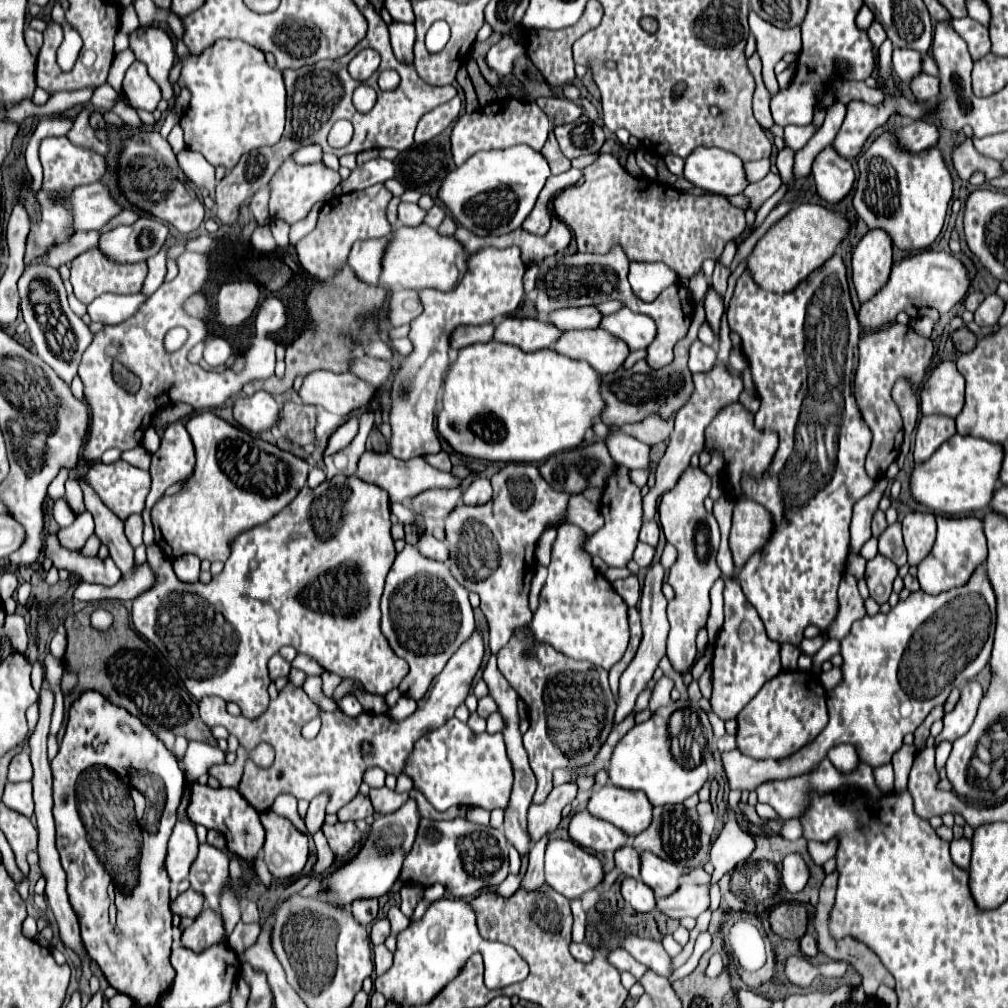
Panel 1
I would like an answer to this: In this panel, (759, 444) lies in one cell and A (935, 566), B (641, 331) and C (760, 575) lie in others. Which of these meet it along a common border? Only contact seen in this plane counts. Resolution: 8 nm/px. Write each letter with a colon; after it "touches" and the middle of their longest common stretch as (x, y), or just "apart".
A: apart
B: apart
C: touches (770, 463)

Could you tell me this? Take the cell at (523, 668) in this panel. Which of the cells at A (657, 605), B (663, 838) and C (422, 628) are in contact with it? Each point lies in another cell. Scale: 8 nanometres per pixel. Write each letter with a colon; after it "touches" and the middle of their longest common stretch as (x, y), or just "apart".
A: touches (615, 712)
B: apart
C: apart

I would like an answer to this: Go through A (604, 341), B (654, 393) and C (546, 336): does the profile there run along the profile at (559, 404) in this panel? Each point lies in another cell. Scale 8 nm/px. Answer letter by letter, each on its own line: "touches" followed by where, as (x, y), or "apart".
A: touches (576, 359)
B: touches (602, 397)
C: touches (520, 347)

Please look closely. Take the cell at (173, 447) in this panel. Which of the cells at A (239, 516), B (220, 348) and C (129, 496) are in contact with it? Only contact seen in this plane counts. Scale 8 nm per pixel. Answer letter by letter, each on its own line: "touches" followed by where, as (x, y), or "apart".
A: touches (194, 451)
B: apart
C: touches (148, 491)

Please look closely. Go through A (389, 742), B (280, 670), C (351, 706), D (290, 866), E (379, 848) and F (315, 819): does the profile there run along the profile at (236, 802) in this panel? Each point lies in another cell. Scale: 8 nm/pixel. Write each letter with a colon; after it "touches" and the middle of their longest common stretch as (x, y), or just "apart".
A: touches (247, 801)
B: apart
C: apart
D: touches (262, 825)
E: apart
F: apart

